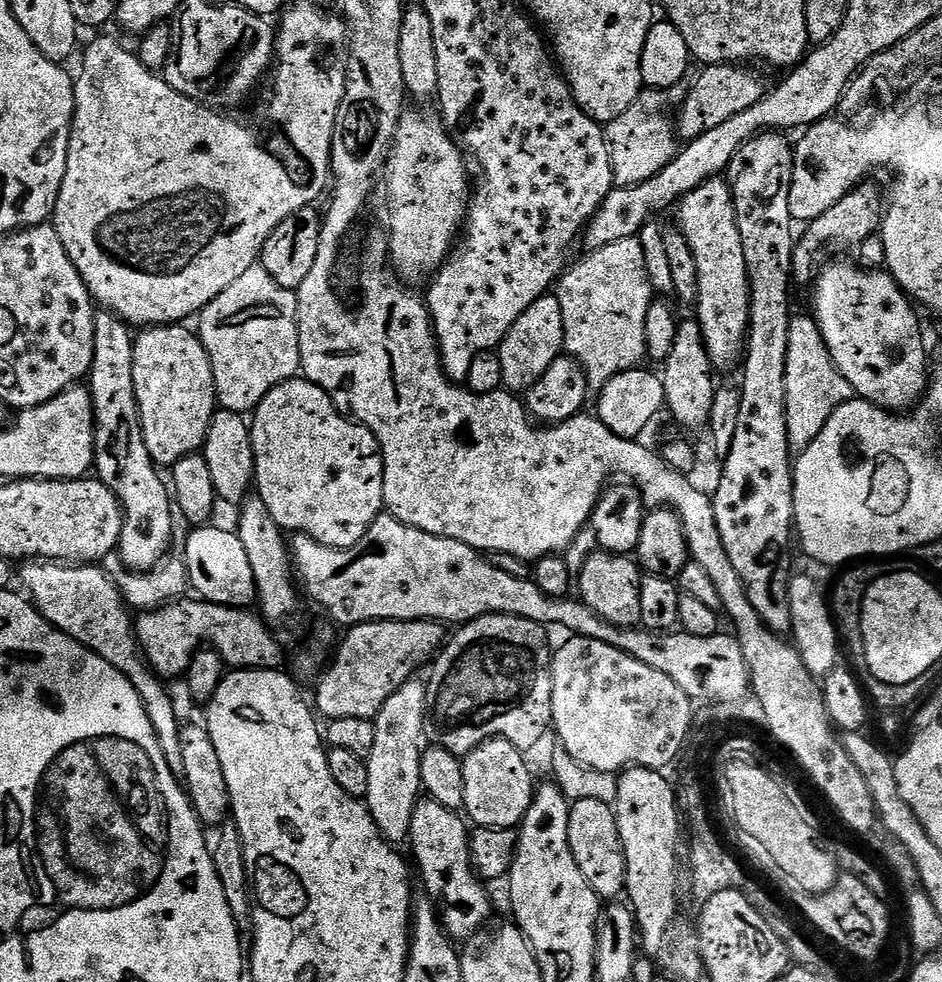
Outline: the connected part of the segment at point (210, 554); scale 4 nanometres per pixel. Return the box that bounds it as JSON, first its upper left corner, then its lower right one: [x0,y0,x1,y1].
[182,527,258,610]

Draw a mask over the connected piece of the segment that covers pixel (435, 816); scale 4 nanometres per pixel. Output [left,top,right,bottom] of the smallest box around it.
[411,799,492,941]

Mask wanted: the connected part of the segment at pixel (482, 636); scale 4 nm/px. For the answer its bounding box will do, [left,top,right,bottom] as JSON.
[427,616,554,757]

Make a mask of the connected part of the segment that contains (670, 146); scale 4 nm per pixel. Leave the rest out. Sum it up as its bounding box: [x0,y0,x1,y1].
[606,98,678,184]

